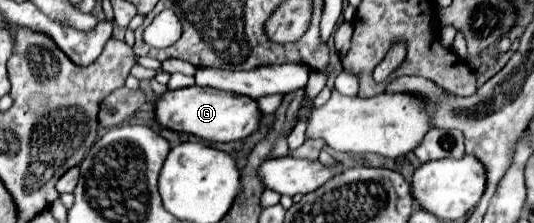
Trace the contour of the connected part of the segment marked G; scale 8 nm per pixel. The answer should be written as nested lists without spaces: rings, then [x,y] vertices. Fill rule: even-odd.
[[[201,86],[167,90],[155,102],[155,118],[163,128],[169,128],[173,132],[193,134],[209,142],[233,142],[247,138],[259,128],[259,116],[261,112],[257,110],[253,98],[237,96],[215,88],[201,88]]]

